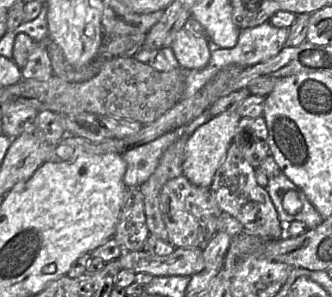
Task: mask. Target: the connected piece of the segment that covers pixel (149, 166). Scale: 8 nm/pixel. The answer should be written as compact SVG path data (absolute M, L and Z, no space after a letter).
M175 129L123 152L122 157L127 164L124 175L126 186L140 187L155 171L165 150L183 135L182 130Z

